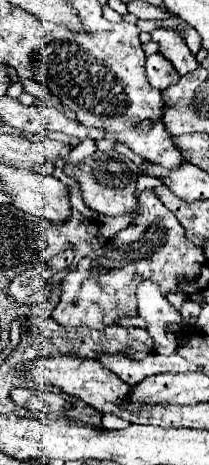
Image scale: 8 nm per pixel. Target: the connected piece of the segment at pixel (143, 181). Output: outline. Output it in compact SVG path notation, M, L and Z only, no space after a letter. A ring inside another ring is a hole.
M139 175L138 176L138 182L137 182L137 189L136 189L136 196L139 197L139 195L146 189L150 189L156 186L162 185L162 182L160 179L157 179L155 177L147 176L147 175Z

